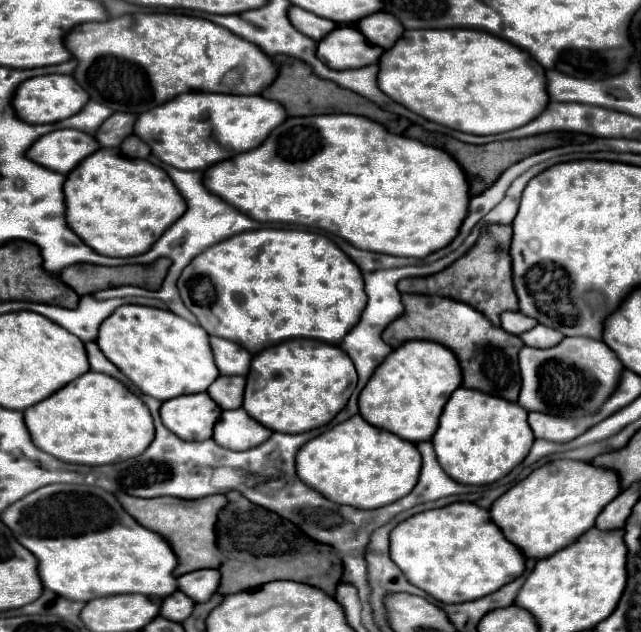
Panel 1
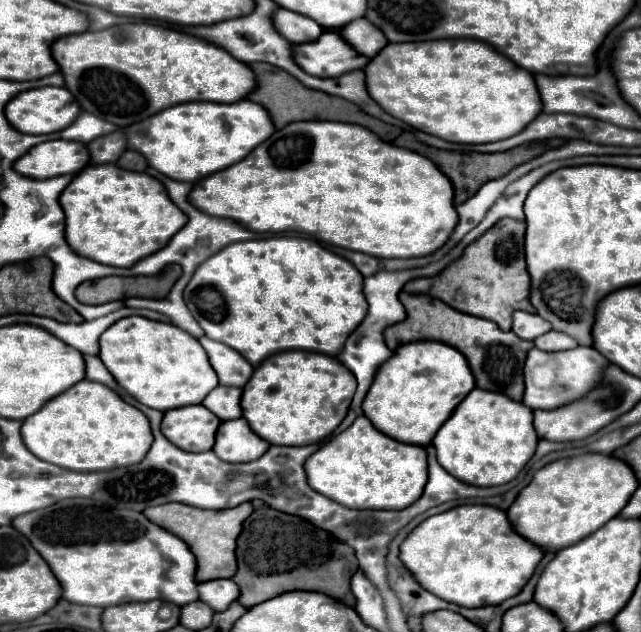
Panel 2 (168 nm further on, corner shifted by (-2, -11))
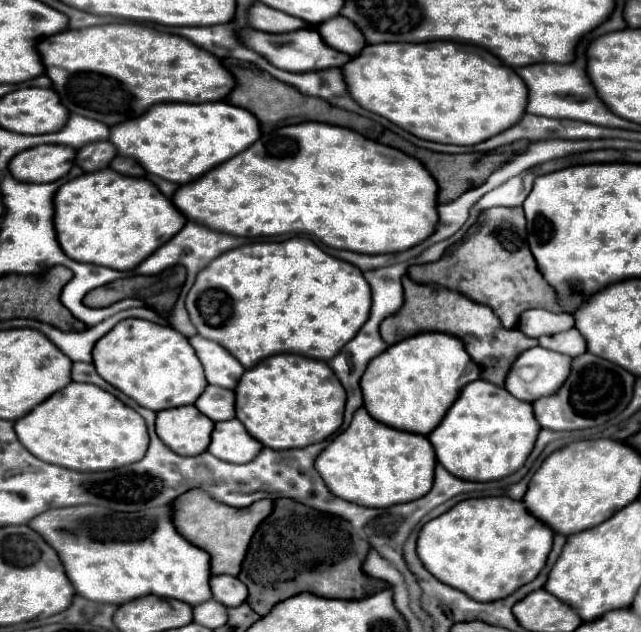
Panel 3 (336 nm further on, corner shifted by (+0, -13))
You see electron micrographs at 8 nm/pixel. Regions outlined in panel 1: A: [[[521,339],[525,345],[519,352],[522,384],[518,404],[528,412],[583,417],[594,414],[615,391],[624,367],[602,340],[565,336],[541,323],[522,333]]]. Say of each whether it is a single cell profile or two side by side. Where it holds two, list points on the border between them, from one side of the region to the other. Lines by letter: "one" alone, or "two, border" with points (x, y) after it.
A: two, border (565, 336), (556, 344), (546, 348), (525, 344)

